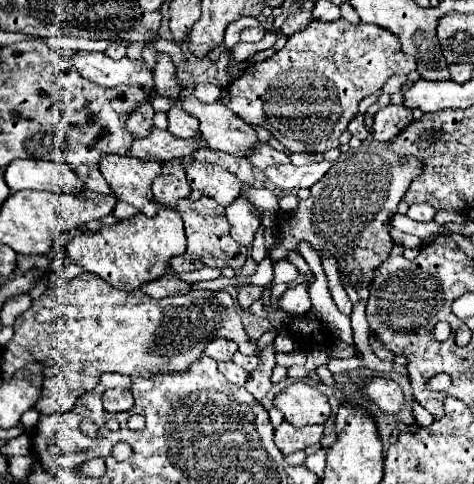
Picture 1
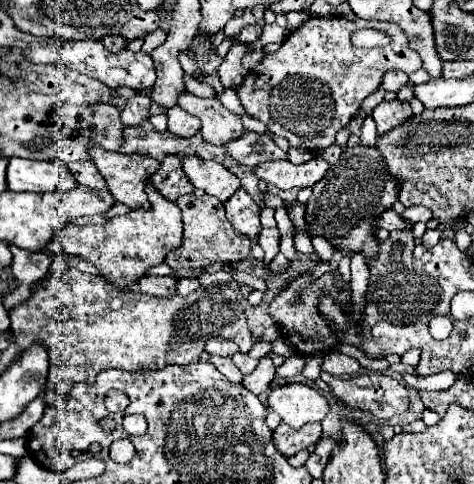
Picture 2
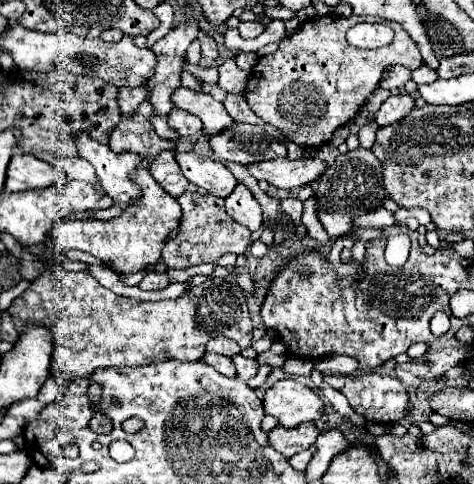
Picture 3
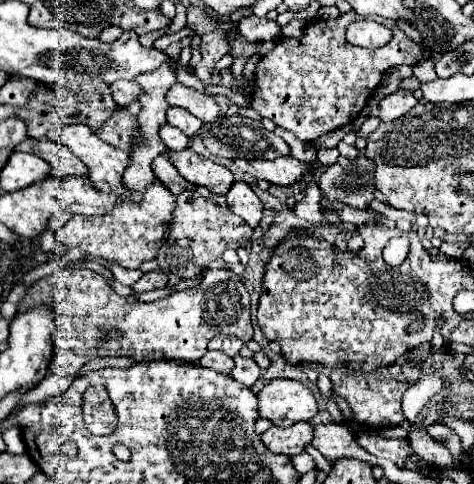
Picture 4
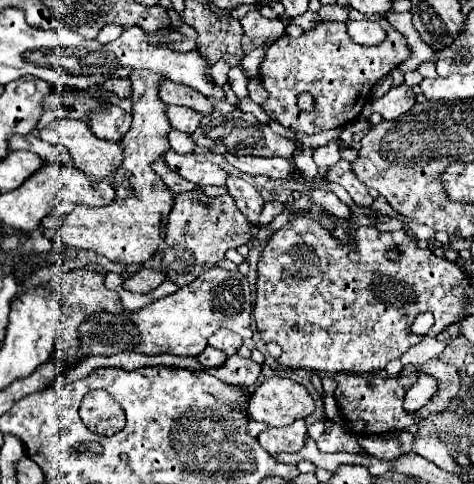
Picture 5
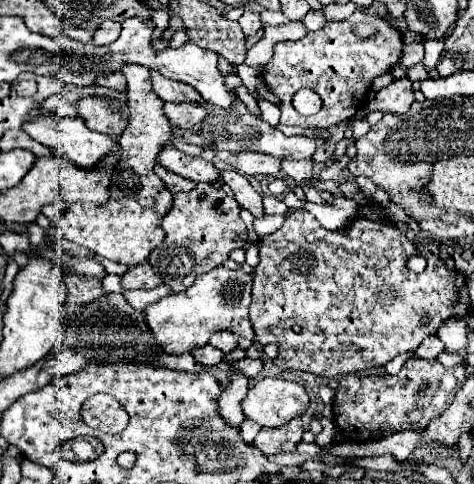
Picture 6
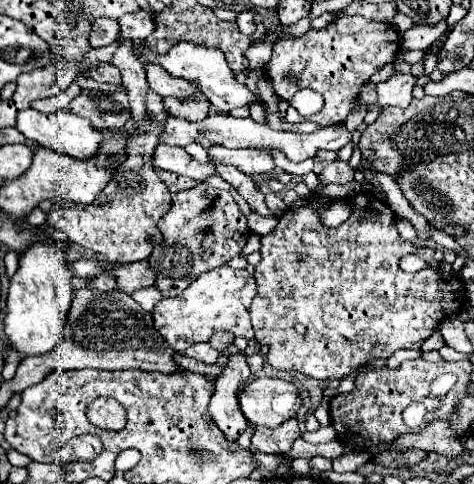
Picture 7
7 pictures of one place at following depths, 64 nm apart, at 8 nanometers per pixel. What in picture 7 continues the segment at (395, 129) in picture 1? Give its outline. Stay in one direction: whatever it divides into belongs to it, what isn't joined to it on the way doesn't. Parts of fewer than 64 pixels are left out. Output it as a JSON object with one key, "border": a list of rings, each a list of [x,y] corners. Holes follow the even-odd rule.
{"border":[[[392,74],[388,80],[376,84],[378,104],[386,106],[400,106],[406,108],[412,100],[412,88],[416,84],[416,76],[412,74]]]}

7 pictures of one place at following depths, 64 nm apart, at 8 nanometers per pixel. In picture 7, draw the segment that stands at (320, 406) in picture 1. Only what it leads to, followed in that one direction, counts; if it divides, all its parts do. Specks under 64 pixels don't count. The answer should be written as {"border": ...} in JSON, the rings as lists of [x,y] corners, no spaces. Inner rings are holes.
{"border":[[[258,378],[238,394],[240,410],[254,426],[276,428],[302,406],[300,390],[282,378]]]}

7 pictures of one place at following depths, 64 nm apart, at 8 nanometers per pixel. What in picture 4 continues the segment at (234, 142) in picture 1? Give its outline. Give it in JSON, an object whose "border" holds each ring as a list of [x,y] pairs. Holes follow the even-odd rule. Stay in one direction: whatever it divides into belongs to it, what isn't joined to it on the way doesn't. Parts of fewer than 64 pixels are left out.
{"border":[[[174,84],[170,92],[166,92],[166,100],[170,106],[180,106],[204,122],[214,122],[220,112],[212,96],[204,92],[196,92],[192,88],[184,88],[182,84]]]}

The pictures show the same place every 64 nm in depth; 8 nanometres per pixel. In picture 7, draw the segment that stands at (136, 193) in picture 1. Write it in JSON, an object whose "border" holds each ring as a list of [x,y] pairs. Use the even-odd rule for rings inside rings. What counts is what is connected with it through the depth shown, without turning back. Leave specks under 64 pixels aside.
{"border":[[[26,108],[18,114],[16,120],[16,128],[32,142],[36,142],[38,146],[48,146],[54,148],[56,152],[66,152],[74,158],[90,158],[94,156],[94,152],[98,152],[98,144],[102,142],[102,134],[98,130],[94,130],[88,120],[84,120],[82,116],[76,116],[74,112],[52,112],[52,114],[42,114],[34,108]]]}

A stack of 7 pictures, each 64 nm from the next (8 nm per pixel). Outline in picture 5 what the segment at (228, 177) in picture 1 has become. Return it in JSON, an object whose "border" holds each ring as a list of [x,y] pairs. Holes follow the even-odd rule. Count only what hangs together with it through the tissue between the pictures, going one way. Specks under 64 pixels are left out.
{"border":[[[168,150],[164,154],[164,162],[182,178],[194,182],[194,184],[202,184],[202,186],[222,186],[226,182],[226,172],[208,162],[206,158],[202,158],[202,154],[178,154],[174,150]]]}

